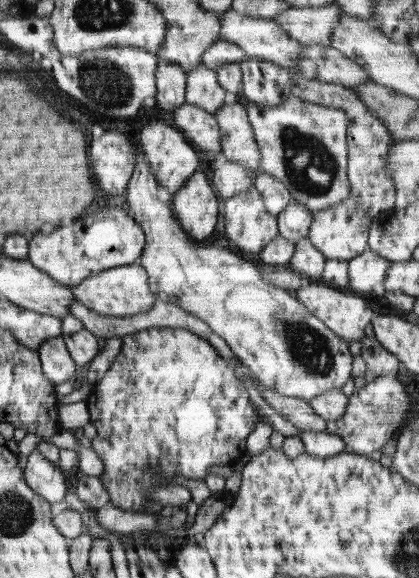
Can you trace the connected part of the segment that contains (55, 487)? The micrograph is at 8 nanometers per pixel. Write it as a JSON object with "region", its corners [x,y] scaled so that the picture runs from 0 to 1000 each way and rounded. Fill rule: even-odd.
{"region":[[[84,775],[67,789],[55,815],[62,837],[117,872],[155,867],[155,853],[169,841],[165,824],[136,803],[115,798],[91,777]]]}

